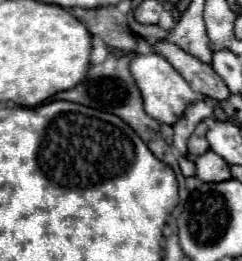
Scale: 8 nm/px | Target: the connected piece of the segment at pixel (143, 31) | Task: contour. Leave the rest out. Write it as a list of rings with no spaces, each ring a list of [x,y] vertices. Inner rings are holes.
[[[130,22],[130,28],[132,32],[136,32],[138,36],[142,38],[148,38],[148,40],[162,40],[162,38],[168,38],[170,36],[170,30],[158,26],[158,24],[152,24],[152,26],[144,26],[144,24],[138,24],[138,22]]]

